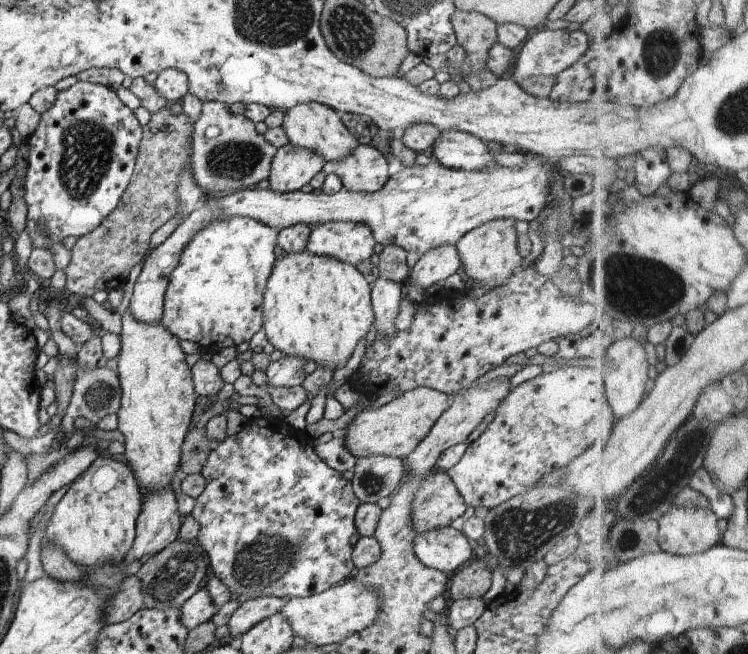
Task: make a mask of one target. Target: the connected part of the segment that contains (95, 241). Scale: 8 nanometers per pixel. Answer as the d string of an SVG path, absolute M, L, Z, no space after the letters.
M170 104L164 106L162 110L158 110L156 114L151 114L150 121L143 126L137 163L130 184L122 194L118 206L92 232L81 236L70 250L70 264L65 271L67 280L65 288L70 293L76 294L76 296L92 297L97 290L110 291L113 288L123 287L128 280L130 270L147 257L146 252L150 248L152 234L176 215L180 208L180 202L178 202L180 172L190 162L194 125L192 118L188 118L184 112L174 114Z

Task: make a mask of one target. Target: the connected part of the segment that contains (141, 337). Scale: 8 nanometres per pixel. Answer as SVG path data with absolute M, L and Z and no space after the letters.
M127 308L122 315L121 349L118 354L117 371L122 391L121 404L118 414L118 430L122 432L125 443L125 453L122 460L134 472L134 478L140 488L148 492L164 490L171 486L174 474L178 472L181 462L181 446L190 428L190 418L196 406L196 394L193 385L191 367L188 366L187 355L180 348L180 340L161 322L148 324L138 322L132 316L132 310Z

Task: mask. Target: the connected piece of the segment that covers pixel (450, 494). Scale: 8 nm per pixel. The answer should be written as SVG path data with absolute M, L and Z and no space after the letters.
M447 472L428 474L414 494L411 520L417 534L450 526L462 516L466 504Z

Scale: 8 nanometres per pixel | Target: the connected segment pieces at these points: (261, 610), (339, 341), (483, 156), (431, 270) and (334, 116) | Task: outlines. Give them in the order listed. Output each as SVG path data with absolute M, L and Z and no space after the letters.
M258 595L254 599L249 599L248 602L241 603L228 622L231 635L242 636L252 626L256 626L256 623L282 610L288 601L288 598Z
M308 250L284 253L283 258L276 260L263 296L263 328L268 342L276 350L276 356L300 356L316 362L316 367L338 369L354 354L360 340L366 338L374 319L370 284L352 264L310 254Z
M442 131L429 154L433 160L450 169L482 170L497 164L488 146L466 132Z
M442 244L438 248L428 249L422 254L409 271L407 282L416 284L426 290L433 284L440 284L448 276L455 274L462 264L454 244Z
M308 102L296 104L287 110L282 125L289 142L294 146L300 146L300 148L320 154L325 162L336 162L336 160L344 160L348 154L352 154L352 150L359 144L358 138L348 132L340 118L339 111L324 106L324 104L318 104L318 102Z

